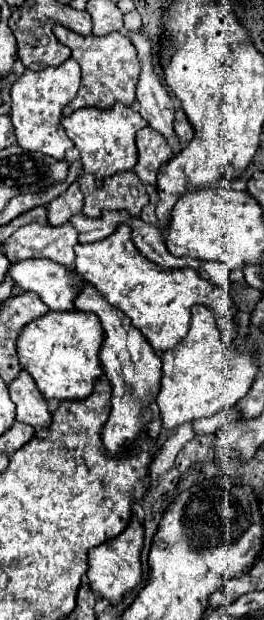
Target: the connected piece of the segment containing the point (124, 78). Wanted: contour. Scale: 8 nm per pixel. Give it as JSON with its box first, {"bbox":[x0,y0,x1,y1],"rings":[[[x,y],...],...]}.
{"bbox":[53,26,141,116],"rings":[[[55,26],[53,34],[61,44],[71,48],[71,58],[75,58],[81,66],[81,86],[77,96],[63,108],[63,116],[69,116],[77,108],[95,106],[95,108],[107,108],[115,102],[121,102],[125,106],[131,106],[135,102],[135,88],[141,72],[141,64],[137,60],[135,46],[131,40],[121,32],[111,32],[107,36],[79,36],[63,26]]]}

